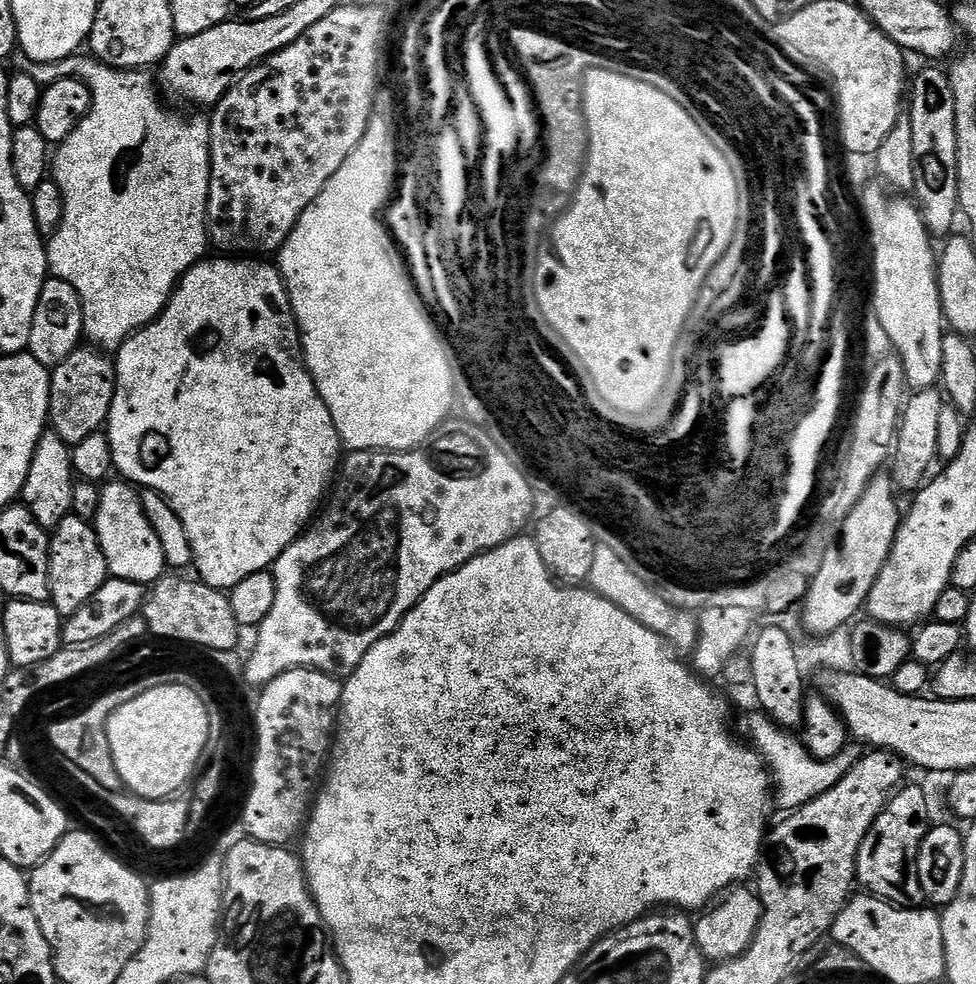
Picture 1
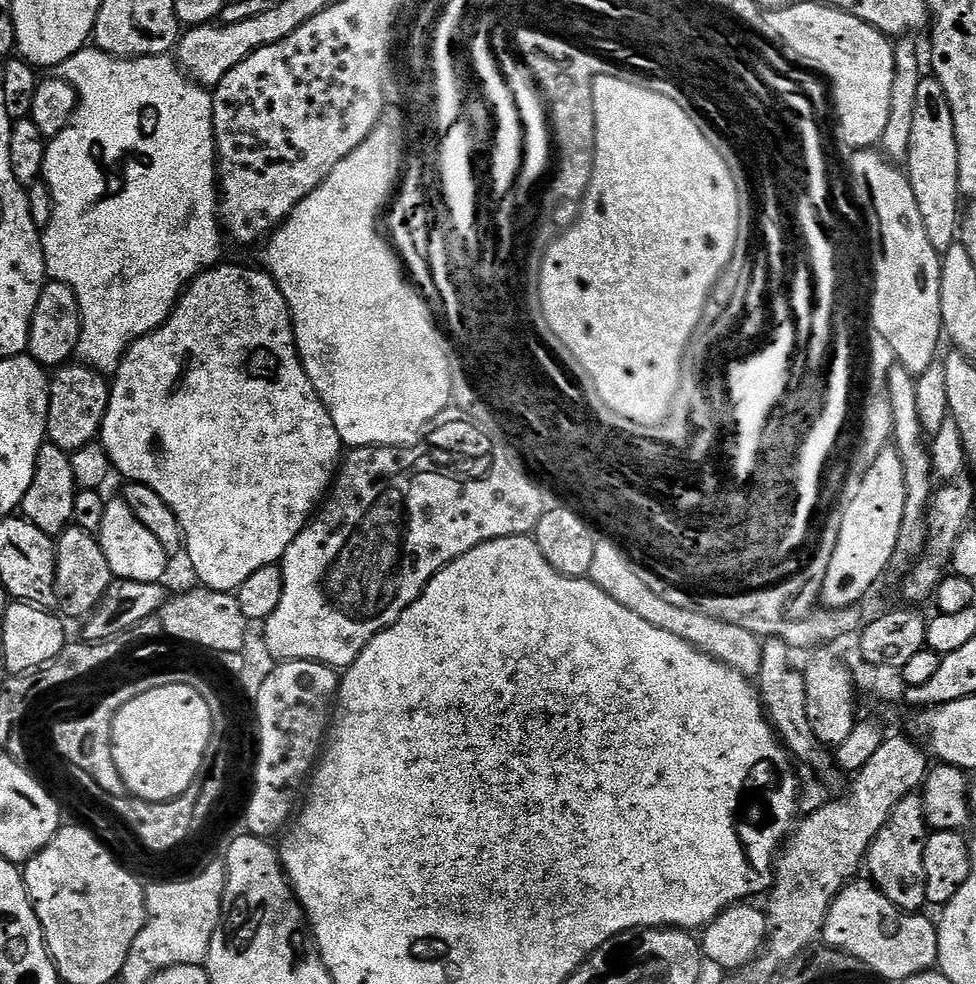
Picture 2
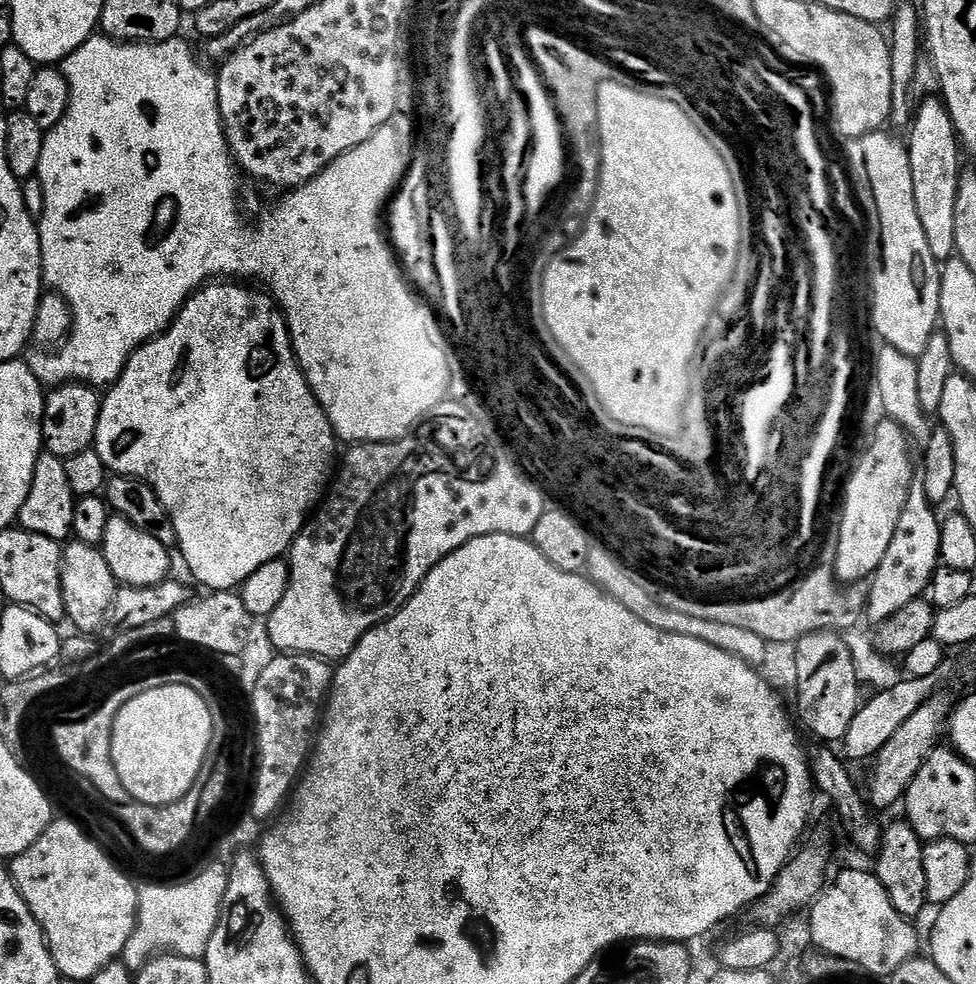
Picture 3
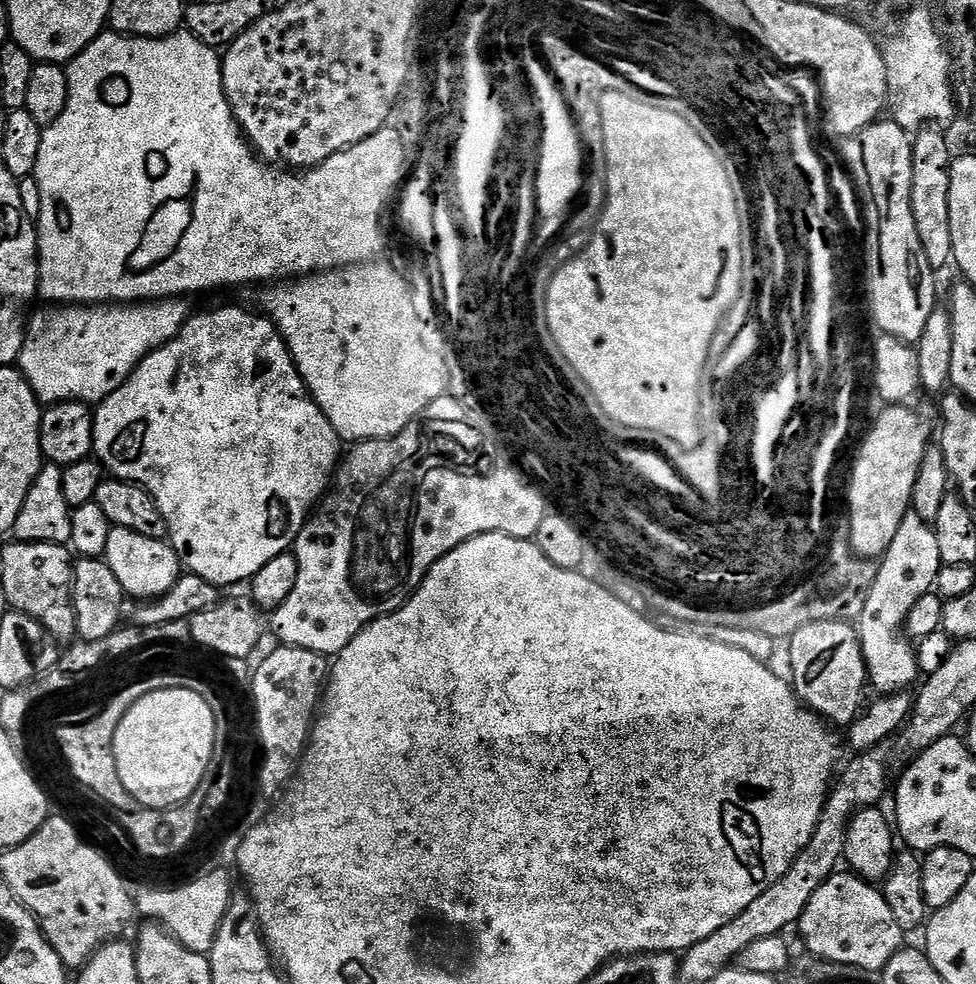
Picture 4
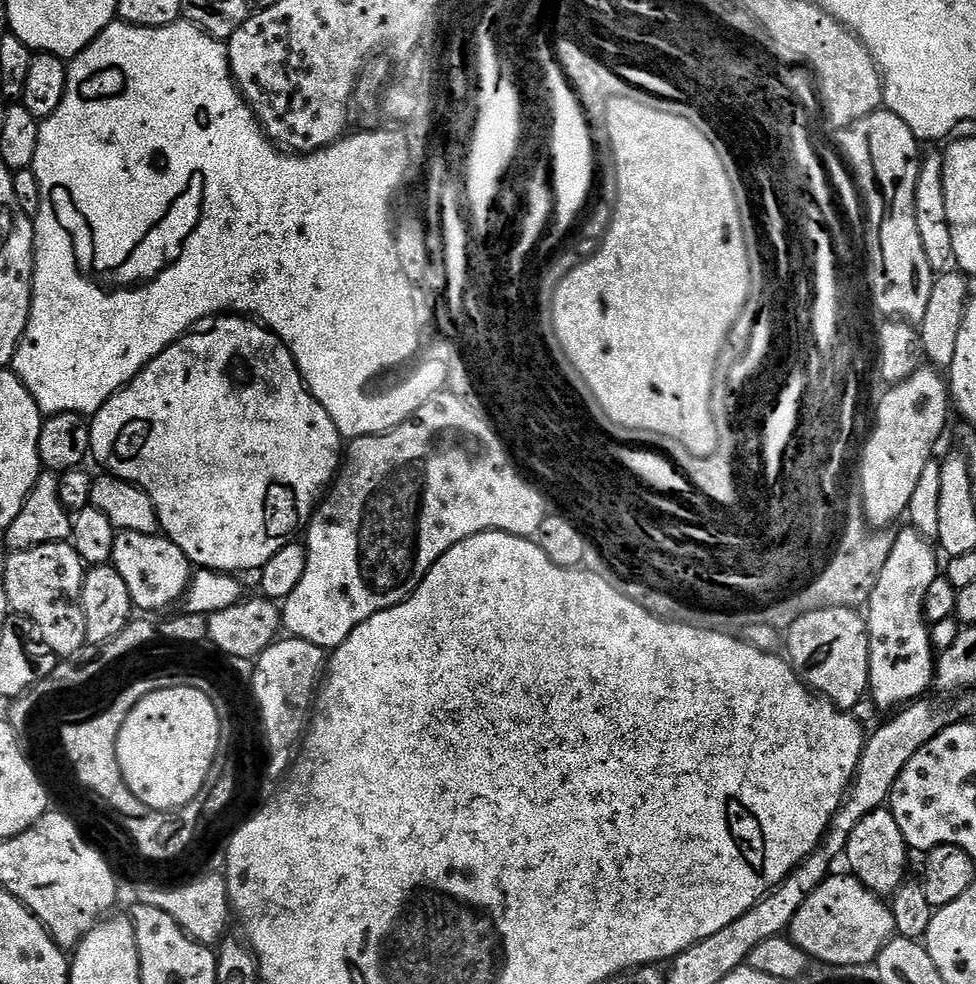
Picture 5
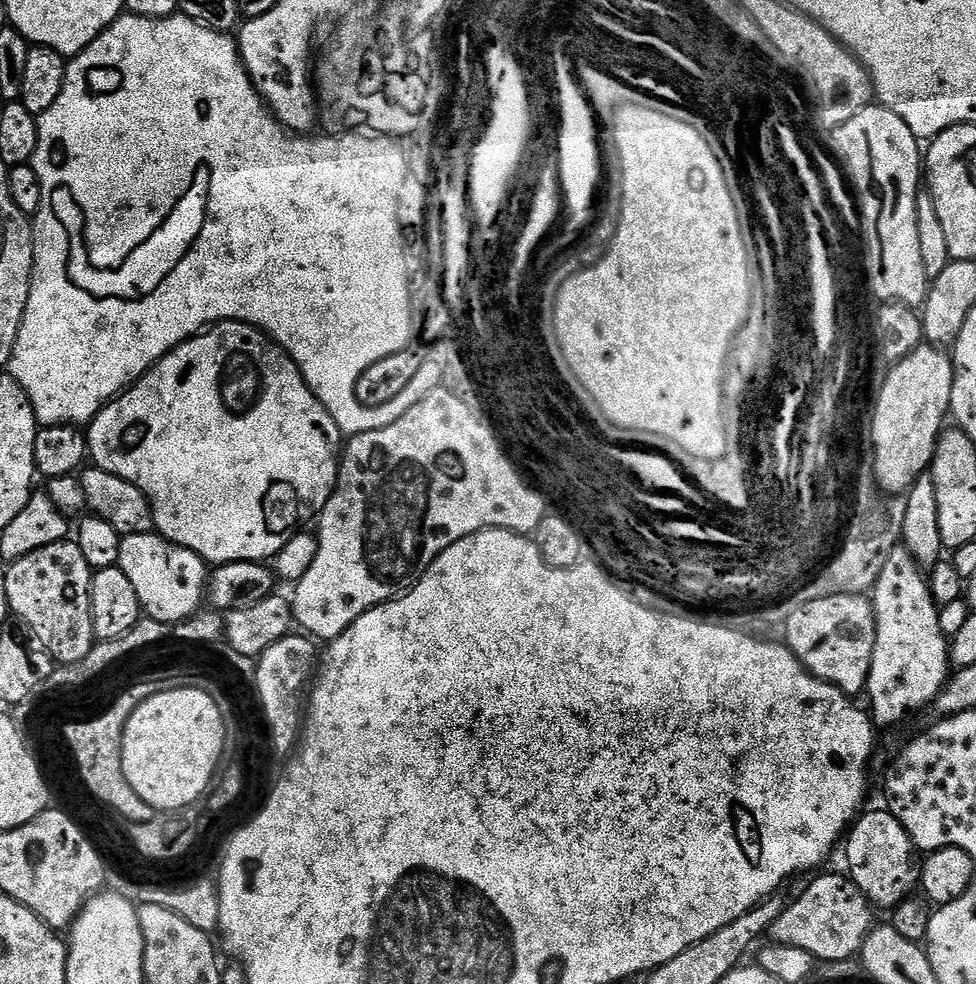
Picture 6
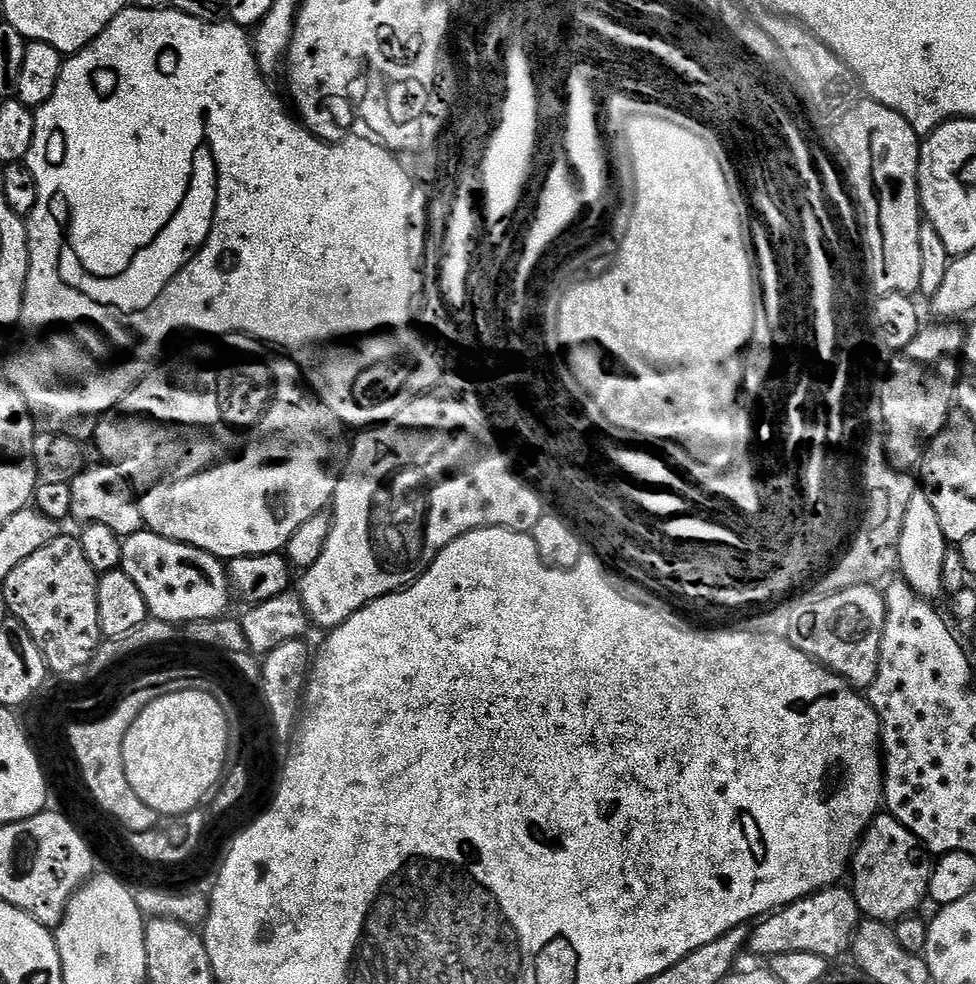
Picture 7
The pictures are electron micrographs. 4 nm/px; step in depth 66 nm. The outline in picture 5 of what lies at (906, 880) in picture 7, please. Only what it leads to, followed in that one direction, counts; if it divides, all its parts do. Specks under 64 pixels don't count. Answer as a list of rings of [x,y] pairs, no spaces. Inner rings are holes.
[[[887,807],[866,814],[866,818],[854,826],[854,834],[850,834],[848,839],[846,861],[852,867],[849,868],[851,875],[881,898],[891,897],[904,883],[909,875],[908,856],[910,857],[908,843],[902,838],[902,830],[898,830],[898,822],[894,822],[894,814]]]

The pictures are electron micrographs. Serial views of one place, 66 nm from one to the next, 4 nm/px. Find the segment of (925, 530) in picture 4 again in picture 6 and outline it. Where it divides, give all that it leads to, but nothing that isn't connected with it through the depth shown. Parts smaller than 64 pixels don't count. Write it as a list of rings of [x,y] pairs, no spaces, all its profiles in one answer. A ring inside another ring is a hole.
[[[901,546],[890,554],[889,561],[882,568],[878,582],[870,593],[872,609],[876,615],[876,637],[874,638],[874,654],[870,662],[870,674],[866,697],[872,703],[870,715],[877,725],[892,728],[907,718],[908,712],[916,712],[919,708],[927,709],[932,699],[940,693],[950,679],[950,640],[944,635],[940,625],[940,608],[932,596],[925,569],[916,563],[908,549]]]

